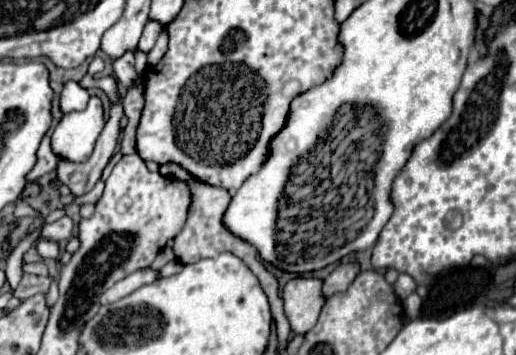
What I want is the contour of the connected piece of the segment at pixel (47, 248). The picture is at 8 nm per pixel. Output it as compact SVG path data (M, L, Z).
M40 240L38 246L36 246L38 254L42 258L56 258L58 256L58 244L56 242L50 242L50 240Z

